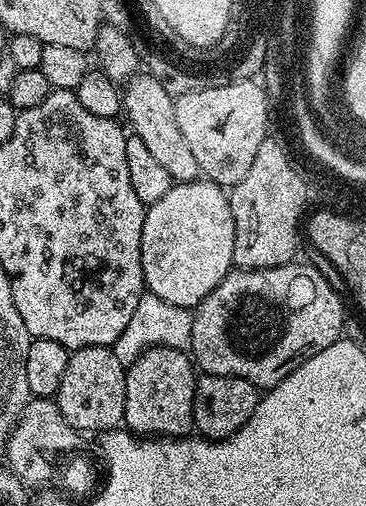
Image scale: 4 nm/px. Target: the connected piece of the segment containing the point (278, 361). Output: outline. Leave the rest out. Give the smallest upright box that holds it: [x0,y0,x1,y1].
[188,262,345,390]

